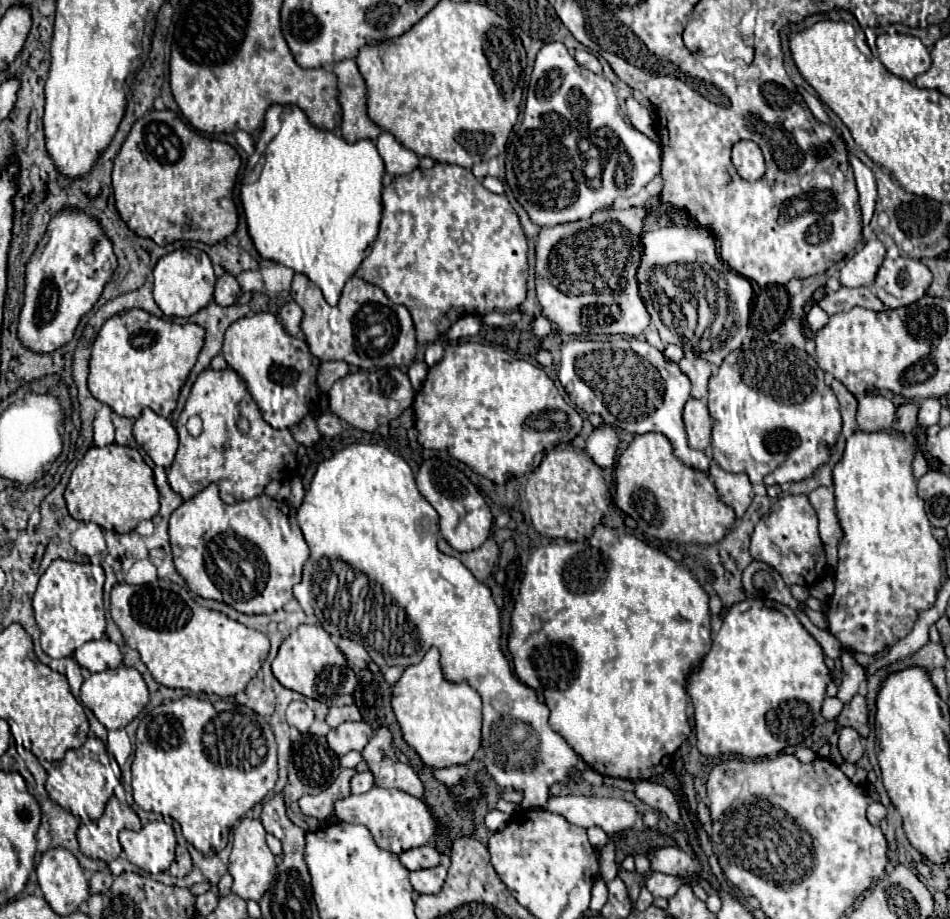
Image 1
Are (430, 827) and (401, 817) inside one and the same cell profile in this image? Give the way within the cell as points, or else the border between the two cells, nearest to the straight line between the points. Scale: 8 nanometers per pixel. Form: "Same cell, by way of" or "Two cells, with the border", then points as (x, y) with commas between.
Same cell, by way of (416, 819)

